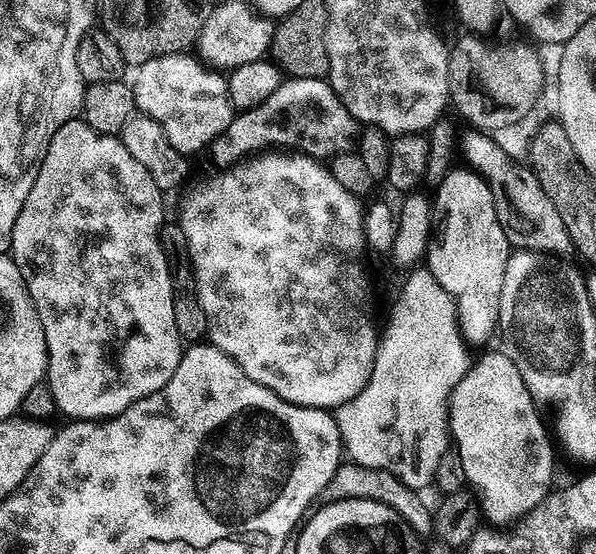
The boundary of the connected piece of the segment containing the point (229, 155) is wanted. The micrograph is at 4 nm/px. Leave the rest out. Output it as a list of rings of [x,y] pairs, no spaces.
[[[291,77],[289,79],[283,80],[280,87],[276,87],[276,91],[272,91],[272,95],[268,95],[268,99],[264,99],[264,103],[260,103],[256,107],[251,109],[244,109],[235,112],[232,123],[228,123],[228,127],[224,127],[224,131],[213,141],[208,147],[208,153],[214,156],[214,161],[218,164],[218,167],[229,167],[236,162],[248,157],[249,155],[257,154],[259,151],[269,150],[271,147],[285,147],[290,151],[297,151],[306,154],[308,157],[313,157],[315,159],[330,159],[339,153],[349,153],[355,148],[356,142],[359,140],[360,136],[360,123],[357,121],[353,115],[348,111],[348,107],[344,107],[344,103],[340,103],[340,99],[336,95],[336,91],[330,86],[329,80],[320,78],[296,78]]]

